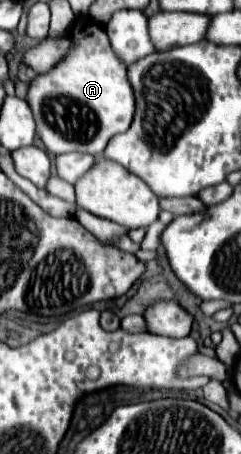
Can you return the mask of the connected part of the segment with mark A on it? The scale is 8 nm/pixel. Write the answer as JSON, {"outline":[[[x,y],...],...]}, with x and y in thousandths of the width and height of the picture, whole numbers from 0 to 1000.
{"outline":[[[344,42],[344,51],[311,46],[286,81],[311,86],[328,104],[311,104],[311,112],[295,112],[295,121],[278,121],[278,130],[261,130],[261,139],[228,148],[228,156],[154,165],[137,174],[112,205],[112,227],[145,253],[154,297],[178,306],[187,324],[212,337],[253,341],[286,333],[328,333],[328,337],[378,337],[394,346],[419,346],[452,306],[544,280],[544,267],[560,253],[552,192],[527,170],[527,148],[494,139],[494,130],[477,130],[461,112],[436,59],[394,59],[394,51],[378,51],[369,42]]]}

